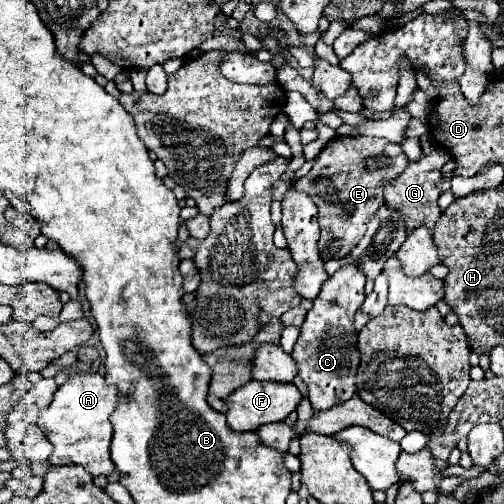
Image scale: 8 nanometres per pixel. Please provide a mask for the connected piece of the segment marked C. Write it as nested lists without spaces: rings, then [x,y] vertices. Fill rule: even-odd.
[[[346,265],[338,269],[334,275],[326,279],[316,297],[312,309],[308,311],[306,321],[300,327],[300,337],[294,345],[292,357],[298,363],[300,377],[308,385],[308,399],[316,411],[332,409],[334,405],[348,401],[356,395],[356,369],[360,365],[358,353],[358,333],[352,327],[354,315],[364,303],[364,273],[354,267]]]

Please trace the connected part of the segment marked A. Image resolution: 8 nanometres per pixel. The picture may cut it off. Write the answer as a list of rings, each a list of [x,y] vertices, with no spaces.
[[[76,373],[70,375],[70,381],[64,383],[50,403],[38,415],[38,427],[46,433],[54,451],[50,455],[52,465],[82,465],[92,477],[108,477],[114,473],[110,459],[110,441],[112,425],[110,415],[116,409],[118,389],[108,385],[100,373]]]

